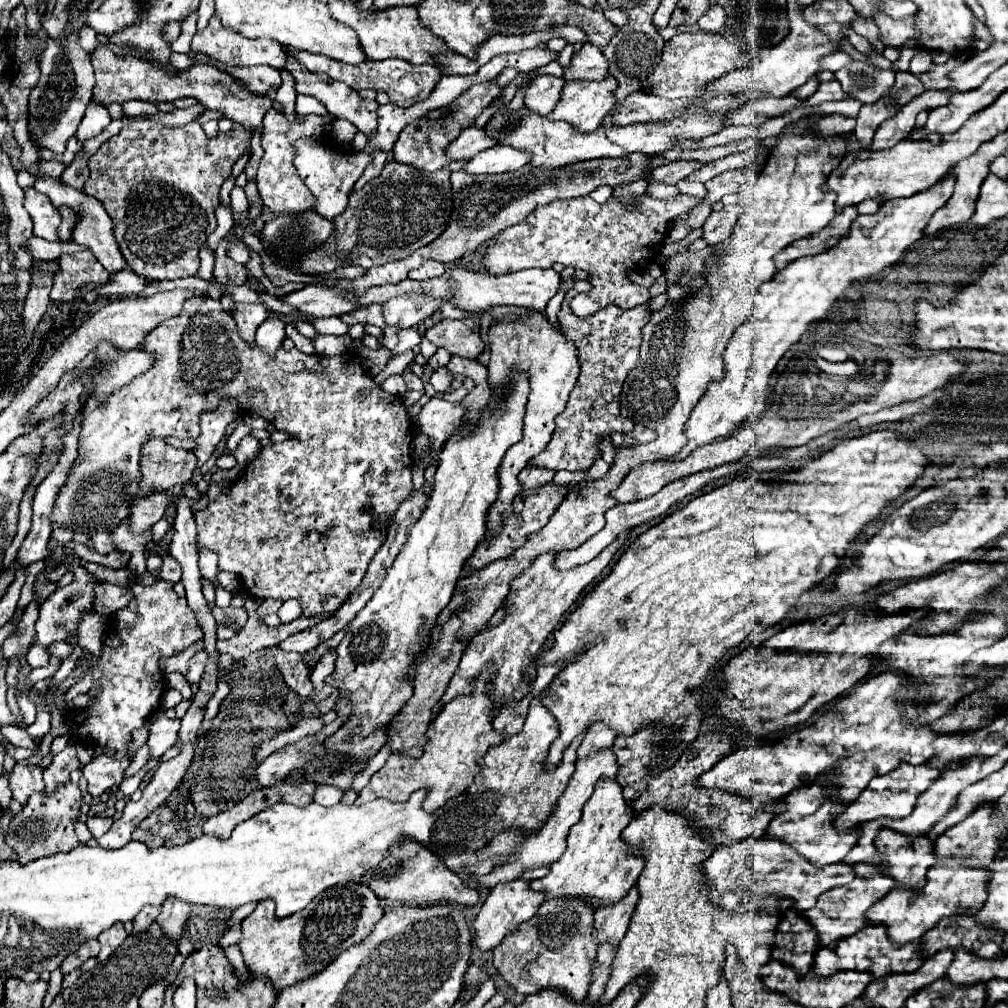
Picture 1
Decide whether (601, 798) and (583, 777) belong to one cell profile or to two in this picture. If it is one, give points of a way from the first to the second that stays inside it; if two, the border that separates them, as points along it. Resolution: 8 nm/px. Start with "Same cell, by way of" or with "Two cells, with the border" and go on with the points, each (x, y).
Two cells, with the border (554, 862), (566, 851), (570, 829), (580, 822), (583, 808), (592, 796), (592, 793), (594, 793), (599, 780), (601, 778), (615, 779)

